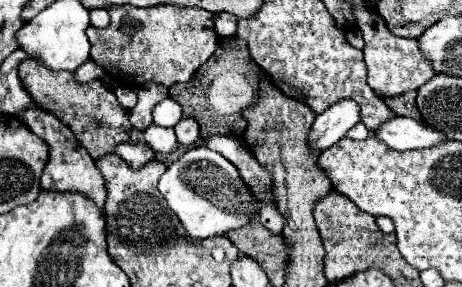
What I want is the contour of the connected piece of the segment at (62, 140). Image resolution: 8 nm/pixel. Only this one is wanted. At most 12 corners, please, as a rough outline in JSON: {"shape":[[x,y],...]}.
{"shape":[[51,112],[17,118],[49,144],[47,192],[83,194],[103,212],[103,176]]}

